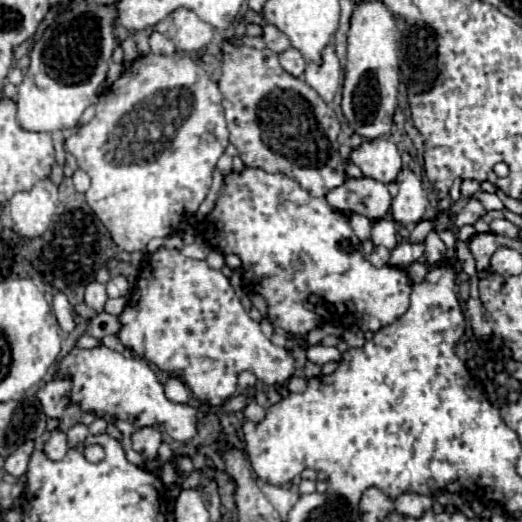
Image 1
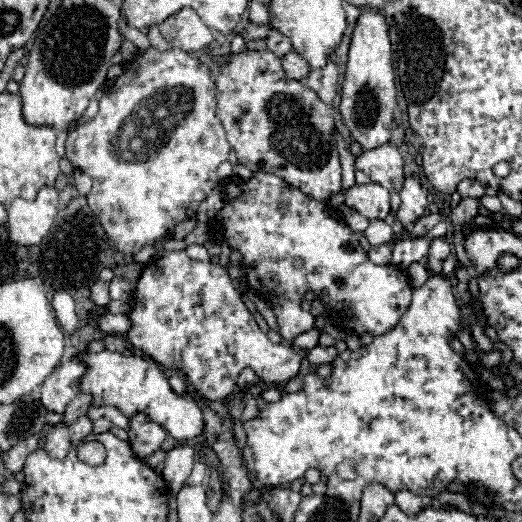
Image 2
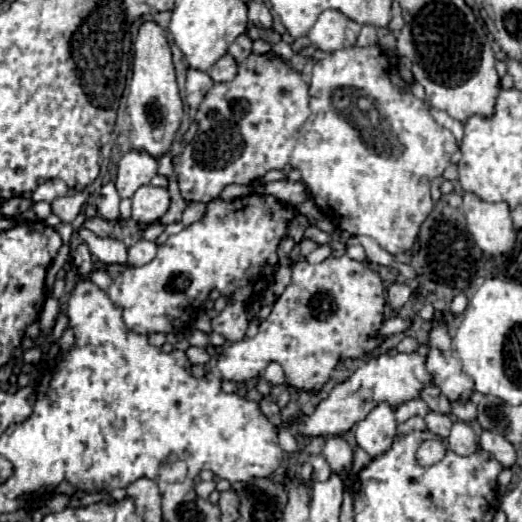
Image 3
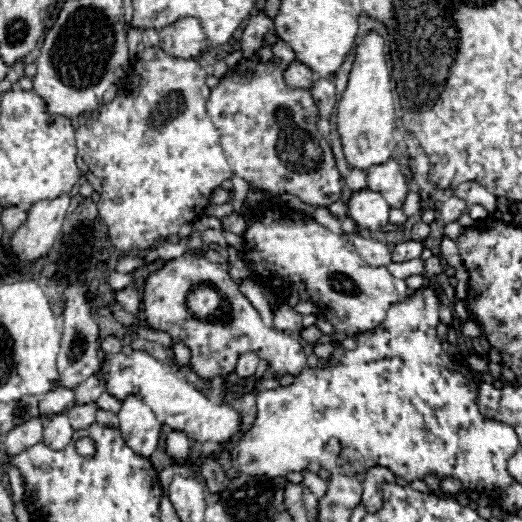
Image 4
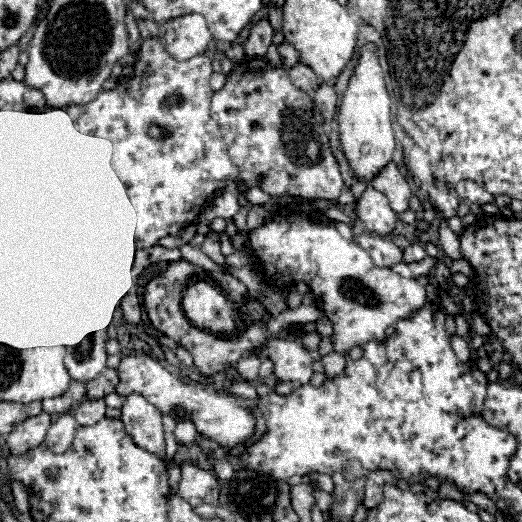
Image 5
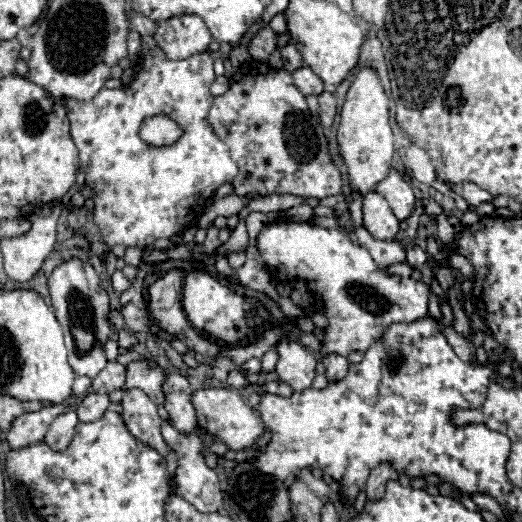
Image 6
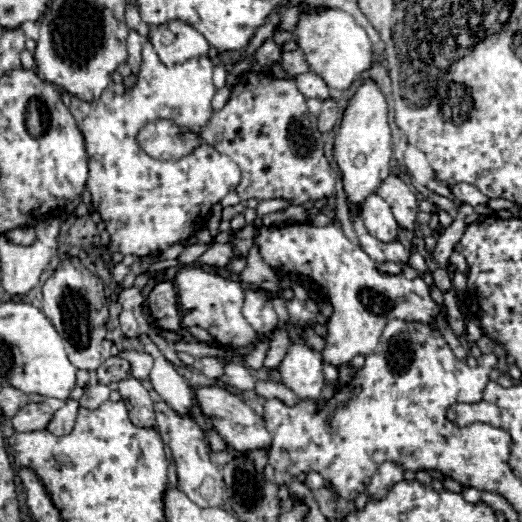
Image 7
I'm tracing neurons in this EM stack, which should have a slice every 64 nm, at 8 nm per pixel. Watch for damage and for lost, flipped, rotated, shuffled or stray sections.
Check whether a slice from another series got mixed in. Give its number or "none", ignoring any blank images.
none

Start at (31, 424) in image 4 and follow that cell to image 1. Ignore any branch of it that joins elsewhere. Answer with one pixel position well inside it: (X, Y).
(17, 465)

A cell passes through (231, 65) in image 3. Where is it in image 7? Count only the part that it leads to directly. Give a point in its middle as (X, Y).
(313, 86)

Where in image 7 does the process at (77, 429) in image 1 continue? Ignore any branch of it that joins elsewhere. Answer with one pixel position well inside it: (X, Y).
(94, 396)

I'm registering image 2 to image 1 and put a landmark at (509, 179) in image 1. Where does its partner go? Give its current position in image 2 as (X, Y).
(509, 179)

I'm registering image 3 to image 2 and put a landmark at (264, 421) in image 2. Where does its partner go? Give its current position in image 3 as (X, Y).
(257, 421)

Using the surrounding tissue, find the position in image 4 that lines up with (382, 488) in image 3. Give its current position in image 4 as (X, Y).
(132, 488)

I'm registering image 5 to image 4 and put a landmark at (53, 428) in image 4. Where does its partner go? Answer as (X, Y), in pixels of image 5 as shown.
(56, 432)

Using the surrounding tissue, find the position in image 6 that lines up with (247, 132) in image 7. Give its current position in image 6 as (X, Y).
(246, 125)

